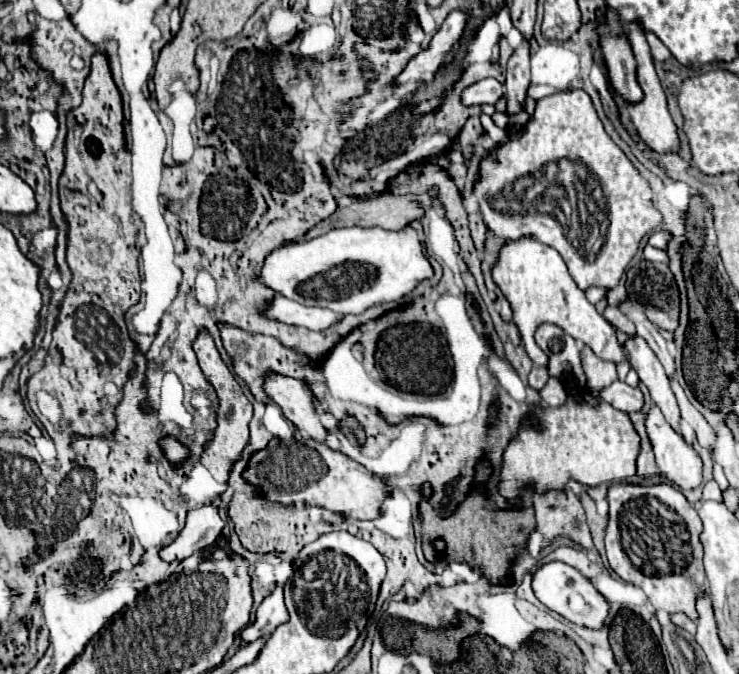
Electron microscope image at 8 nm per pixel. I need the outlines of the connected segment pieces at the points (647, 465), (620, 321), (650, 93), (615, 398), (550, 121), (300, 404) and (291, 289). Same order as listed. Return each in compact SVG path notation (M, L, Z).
M646 412L642 414L630 414L640 438L642 438L642 454L638 456L638 476L644 480L644 478L652 478L658 474L658 466L655 462L655 456L652 454L652 444L648 440L648 434L646 434L646 428L644 428L644 420L646 420Z
M608 306L606 310L604 310L604 318L608 320L608 322L612 322L614 326L618 326L620 330L624 330L624 332L628 332L628 334L634 334L636 332L636 328L634 328L634 324L632 324L632 320L628 320L622 312L620 312L620 308L614 308L614 306Z
M628 28L628 38L632 42L632 50L634 50L634 56L638 58L638 82L644 90L644 100L630 106L626 104L626 110L634 122L634 126L638 128L640 132L640 138L658 154L670 154L670 152L678 152L680 150L680 138L678 138L678 128L668 112L668 106L666 106L666 94L660 86L660 80L656 76L656 70L654 70L654 60L650 56L650 48L648 48L648 42L646 42L646 36L642 34L642 30L638 28Z
M616 380L606 390L602 390L602 398L622 412L638 412L644 404L644 394L640 388L632 388L626 382Z
M584 90L560 92L538 100L534 118L524 126L520 140L510 140L506 142L506 146L502 146L502 162L498 162L494 170L490 170L490 166L486 166L484 154L480 170L482 174L486 174L486 178L482 178L478 186L474 186L474 196L478 198L486 226L504 240L518 240L522 236L530 236L558 250L574 282L584 292L592 286L602 288L618 286L620 278L626 272L626 266L640 250L642 240L650 234L650 230L662 224L662 214L656 208L644 204L642 194L648 188L648 182L638 174L630 160L626 160L624 152L606 134L604 124L598 118L596 108L592 104L592 98Z
M270 374L266 378L264 388L266 388L268 396L282 408L284 416L292 424L306 430L318 442L326 440L328 430L320 422L320 414L316 410L314 396L304 388L302 382L280 376L280 374Z
M352 226L274 250L262 266L260 280L282 296L306 306L330 308L338 314L362 314L366 308L402 300L432 274L434 270L414 228L406 226L392 232L378 226Z

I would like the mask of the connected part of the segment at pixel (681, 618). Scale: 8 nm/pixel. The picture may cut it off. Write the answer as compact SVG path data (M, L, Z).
M672 614L672 616L670 616L670 620L672 620L676 626L680 626L680 628L688 630L692 636L696 634L696 624L694 624L686 614Z

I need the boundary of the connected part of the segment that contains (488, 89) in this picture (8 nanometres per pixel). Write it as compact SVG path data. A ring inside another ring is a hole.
M484 78L476 82L474 86L466 88L462 94L462 102L466 106L476 106L476 104L496 104L504 94L504 84L498 82L496 78Z

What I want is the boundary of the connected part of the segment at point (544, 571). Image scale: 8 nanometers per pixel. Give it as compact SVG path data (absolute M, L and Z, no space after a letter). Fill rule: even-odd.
M550 562L550 564L544 564L542 568L536 568L532 588L534 588L536 598L544 606L548 606L552 612L564 616L572 624L592 628L592 630L598 630L606 624L606 616L610 610L608 600L592 586L592 582L586 576L582 576L582 572L578 572L576 568L572 568L568 564Z

